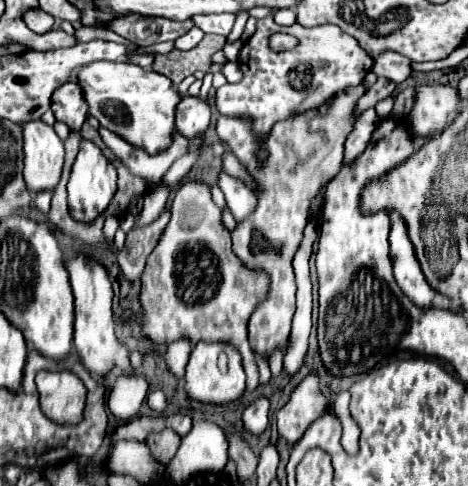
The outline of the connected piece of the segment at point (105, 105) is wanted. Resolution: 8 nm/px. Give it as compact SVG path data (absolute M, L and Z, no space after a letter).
M93 62L77 72L77 84L83 88L89 116L97 118L103 128L117 132L123 140L149 154L157 154L171 144L175 106L181 96L171 88L169 78L129 62Z

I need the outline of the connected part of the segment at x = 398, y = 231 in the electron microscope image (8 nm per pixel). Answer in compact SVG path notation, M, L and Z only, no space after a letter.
M397 216L391 220L391 232L389 232L389 244L391 244L391 262L393 262L393 276L403 290L407 298L413 300L419 308L431 308L435 292L427 284L419 262L413 252L413 244L407 238L405 222Z

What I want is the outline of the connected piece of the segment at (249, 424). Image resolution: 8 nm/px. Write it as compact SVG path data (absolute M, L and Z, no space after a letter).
M265 398L255 400L251 406L245 408L245 412L243 412L243 416L241 416L243 428L245 428L249 434L253 434L253 436L259 436L261 432L265 432L267 424L269 424L269 420L267 420L267 412L269 412L269 409L269 400L265 400Z

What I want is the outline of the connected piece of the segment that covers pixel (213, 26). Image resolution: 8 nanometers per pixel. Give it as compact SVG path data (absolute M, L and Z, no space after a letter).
M209 14L209 16L193 16L195 26L199 26L203 32L211 32L211 34L221 34L221 36L229 36L233 22L235 22L235 14Z

